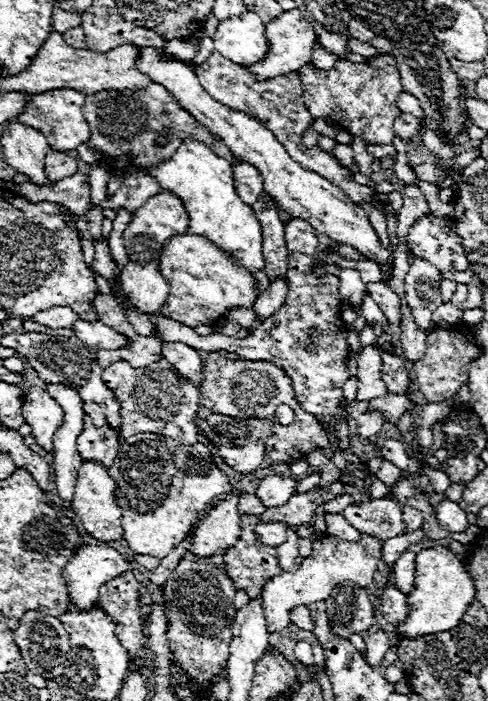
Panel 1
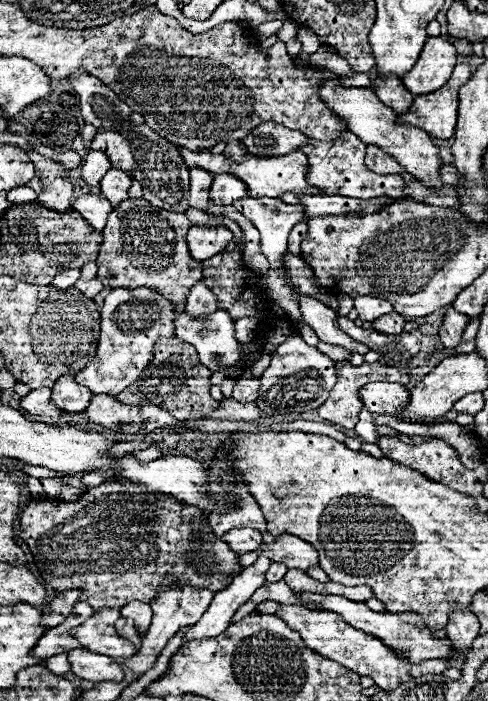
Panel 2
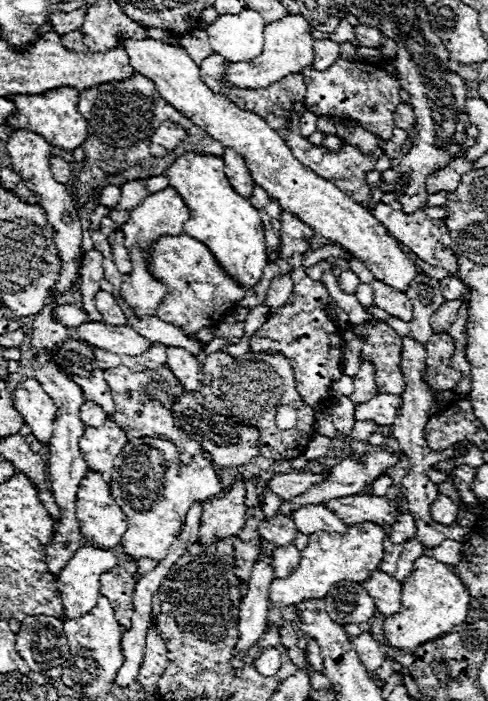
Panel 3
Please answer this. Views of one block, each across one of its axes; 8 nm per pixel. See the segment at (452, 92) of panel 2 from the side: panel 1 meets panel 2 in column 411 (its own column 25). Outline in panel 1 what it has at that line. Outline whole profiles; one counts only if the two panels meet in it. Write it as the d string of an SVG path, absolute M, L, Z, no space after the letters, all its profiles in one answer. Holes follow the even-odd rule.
M52 90L52 92L44 92L40 96L34 94L34 98L24 108L24 112L18 116L18 120L22 124L32 126L38 132L42 132L52 150L68 152L68 150L78 148L80 144L84 144L90 138L90 130L88 130L84 114L82 114L84 100L86 100L86 96L82 92L74 92L74 90L60 90L60 92Z

